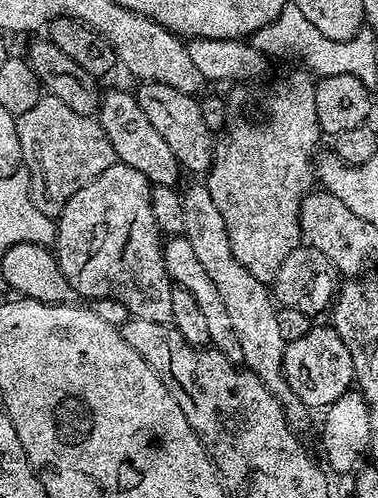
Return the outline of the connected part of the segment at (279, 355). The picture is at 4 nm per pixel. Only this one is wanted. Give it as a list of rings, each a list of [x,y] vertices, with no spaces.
[[[191,181],[187,188],[182,188],[181,213],[183,214],[183,235],[193,245],[193,254],[201,261],[205,273],[213,280],[217,293],[221,293],[221,301],[225,301],[225,309],[229,312],[233,333],[237,333],[237,341],[241,345],[242,366],[251,371],[277,397],[283,406],[287,424],[296,431],[306,432],[309,408],[301,402],[289,389],[283,376],[283,354],[287,342],[281,337],[281,328],[277,325],[277,307],[273,302],[272,292],[268,284],[263,283],[237,257],[233,257],[233,245],[229,245],[229,233],[225,229],[225,217],[221,217],[221,209],[213,205],[213,197],[209,193],[206,182]]]

